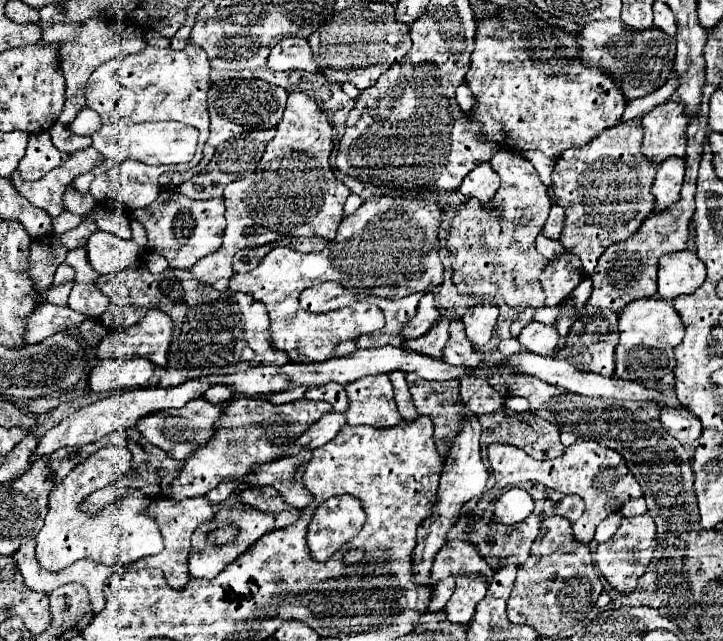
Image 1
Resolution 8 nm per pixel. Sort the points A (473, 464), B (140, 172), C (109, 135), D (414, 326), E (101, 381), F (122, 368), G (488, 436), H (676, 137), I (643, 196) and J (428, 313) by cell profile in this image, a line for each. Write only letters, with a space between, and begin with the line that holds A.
A
B
C
D J
E F
G
H
I

